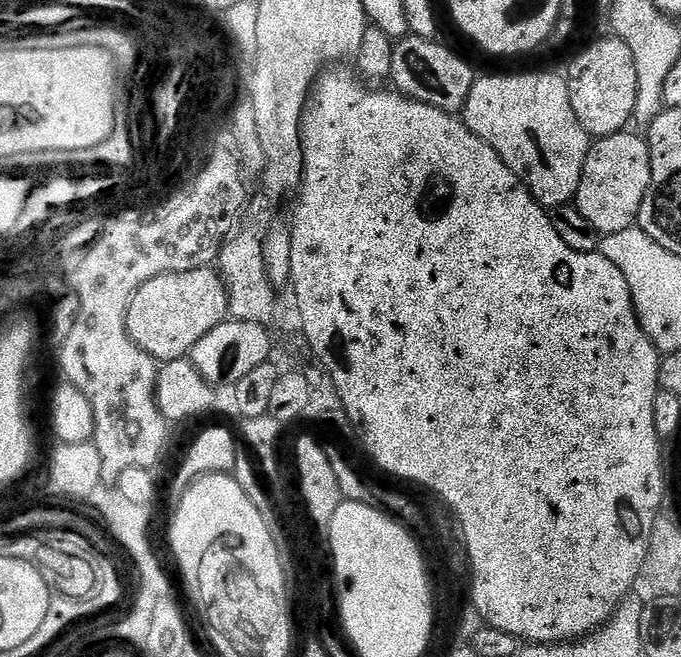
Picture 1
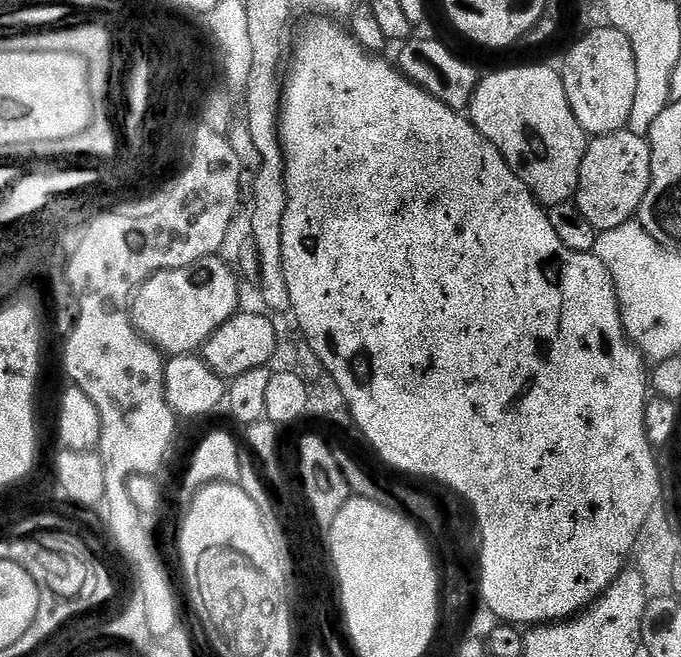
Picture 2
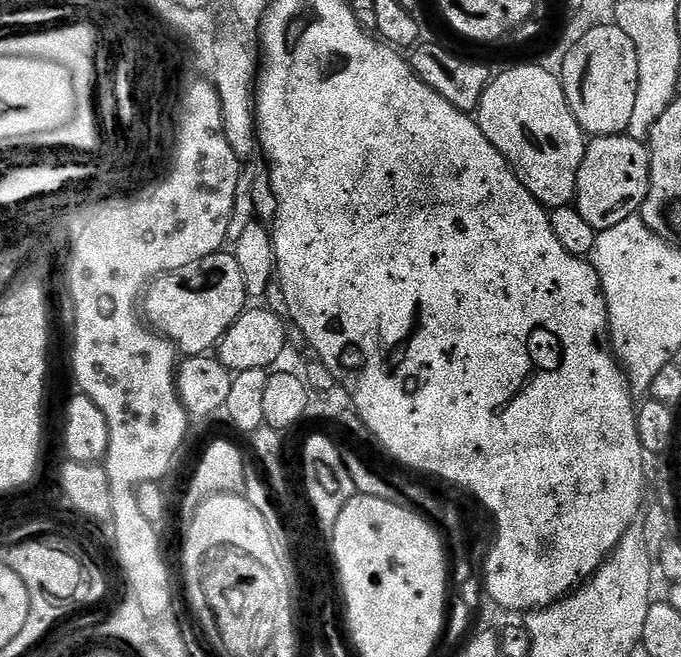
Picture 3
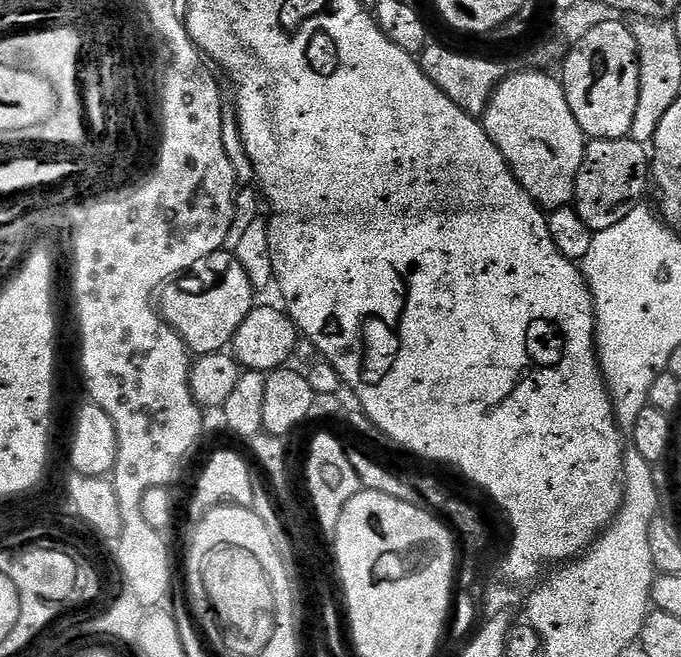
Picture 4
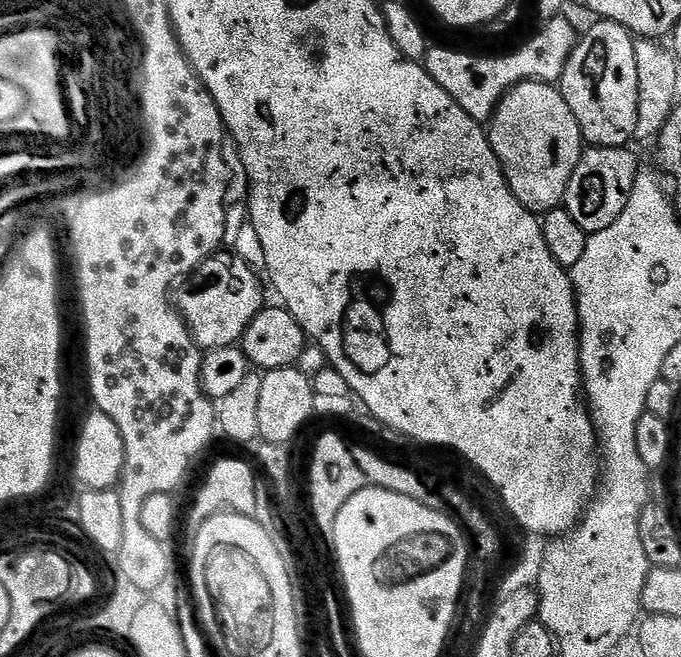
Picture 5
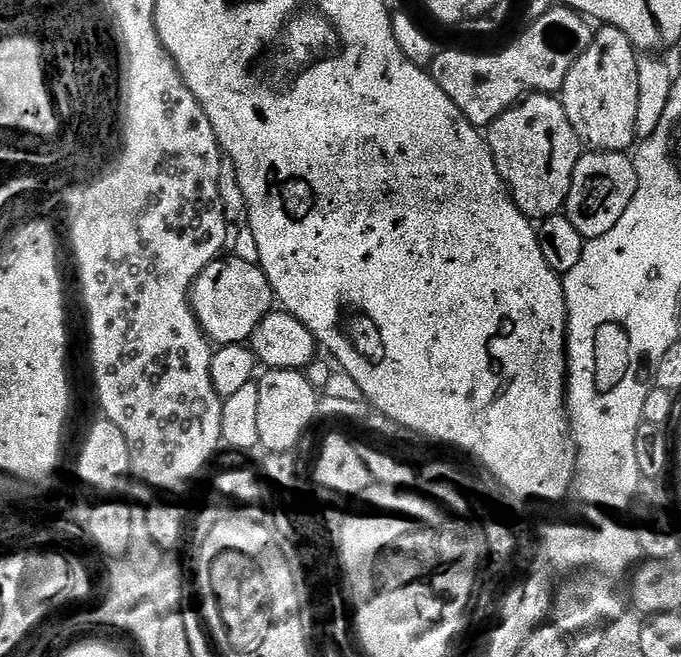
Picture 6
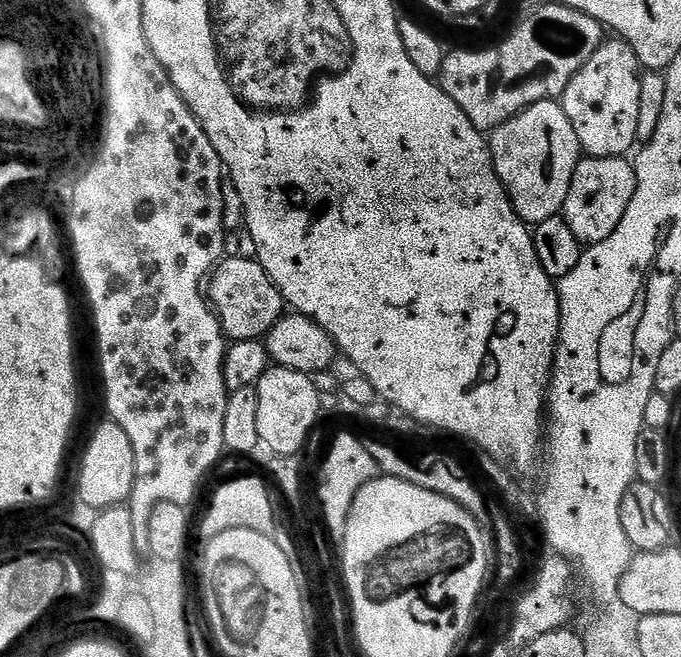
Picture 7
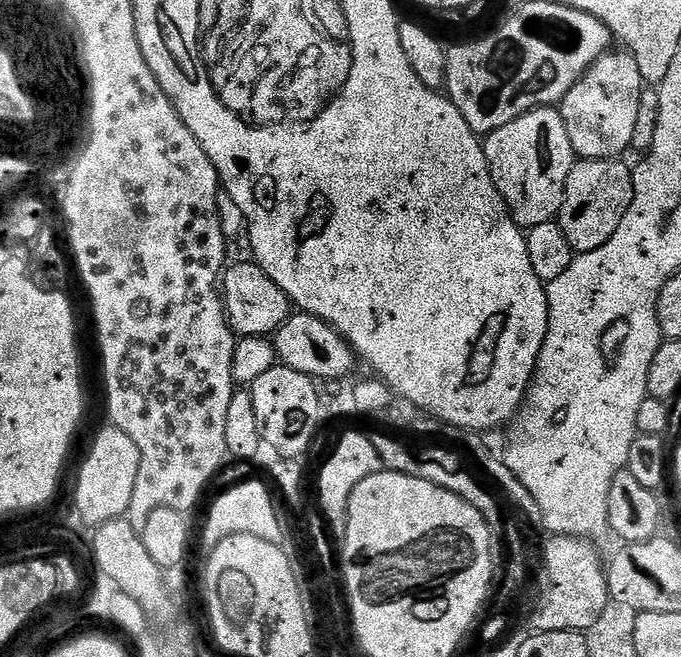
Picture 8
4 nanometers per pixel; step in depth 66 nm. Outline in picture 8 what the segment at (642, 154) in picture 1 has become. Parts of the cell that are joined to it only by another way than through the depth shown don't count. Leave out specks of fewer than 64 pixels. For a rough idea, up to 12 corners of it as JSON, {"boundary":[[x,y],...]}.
{"boundary":[[620,158],[577,159],[558,223],[573,253],[606,246],[634,198]]}

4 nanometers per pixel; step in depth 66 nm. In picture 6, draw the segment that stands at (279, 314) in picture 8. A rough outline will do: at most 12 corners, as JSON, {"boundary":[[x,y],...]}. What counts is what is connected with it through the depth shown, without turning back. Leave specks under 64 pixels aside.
{"boundary":[[210,262],[190,299],[216,346],[251,341],[274,308],[259,263]]}

